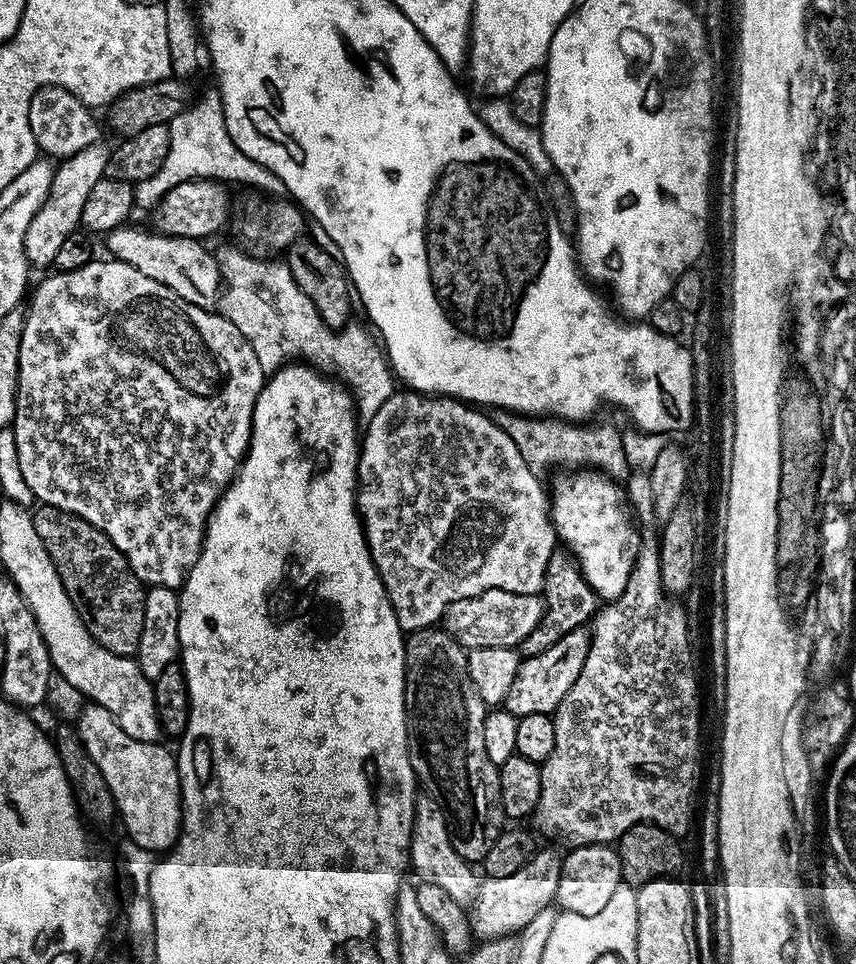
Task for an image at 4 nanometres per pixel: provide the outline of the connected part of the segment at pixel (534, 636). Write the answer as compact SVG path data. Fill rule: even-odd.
M571 551L553 552L546 566L546 578L542 589L544 616L540 620L540 625L530 630L530 634L526 634L526 638L518 645L519 651L525 657L542 654L542 650L550 650L550 646L554 646L554 642L570 634L570 630L587 625L595 617L598 611L598 592L585 578L581 568L582 565L576 561Z

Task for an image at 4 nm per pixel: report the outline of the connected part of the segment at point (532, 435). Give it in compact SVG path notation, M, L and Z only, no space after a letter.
M500 410L495 413L496 425L510 438L514 438L514 446L518 446L518 454L526 458L526 466L538 477L547 477L546 474L551 468L562 460L569 464L569 469L576 470L579 464L589 464L589 469L599 470L603 475L613 478L619 477L620 462L622 453L620 438L621 426L612 420L604 420L593 428L584 428L583 423L559 418L541 418L539 416L521 416L515 412Z

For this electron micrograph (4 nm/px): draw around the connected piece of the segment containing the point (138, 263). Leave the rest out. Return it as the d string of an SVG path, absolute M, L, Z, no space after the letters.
M125 227L122 232L124 235L122 258L127 264L134 266L134 270L142 270L146 278L154 278L154 282L170 286L174 294L186 298L186 302L194 306L209 310L217 307L222 296L220 267L215 255L211 251L208 253L201 241L181 236L161 236L159 232L149 230L147 227L146 229L132 227Z

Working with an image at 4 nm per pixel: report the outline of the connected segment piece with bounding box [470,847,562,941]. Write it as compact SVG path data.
M541 847L532 861L518 874L510 878L489 876L479 881L476 897L470 902L472 931L481 941L496 940L499 936L511 936L514 932L523 932L524 927L544 908L553 907L562 874L562 860L552 848Z

